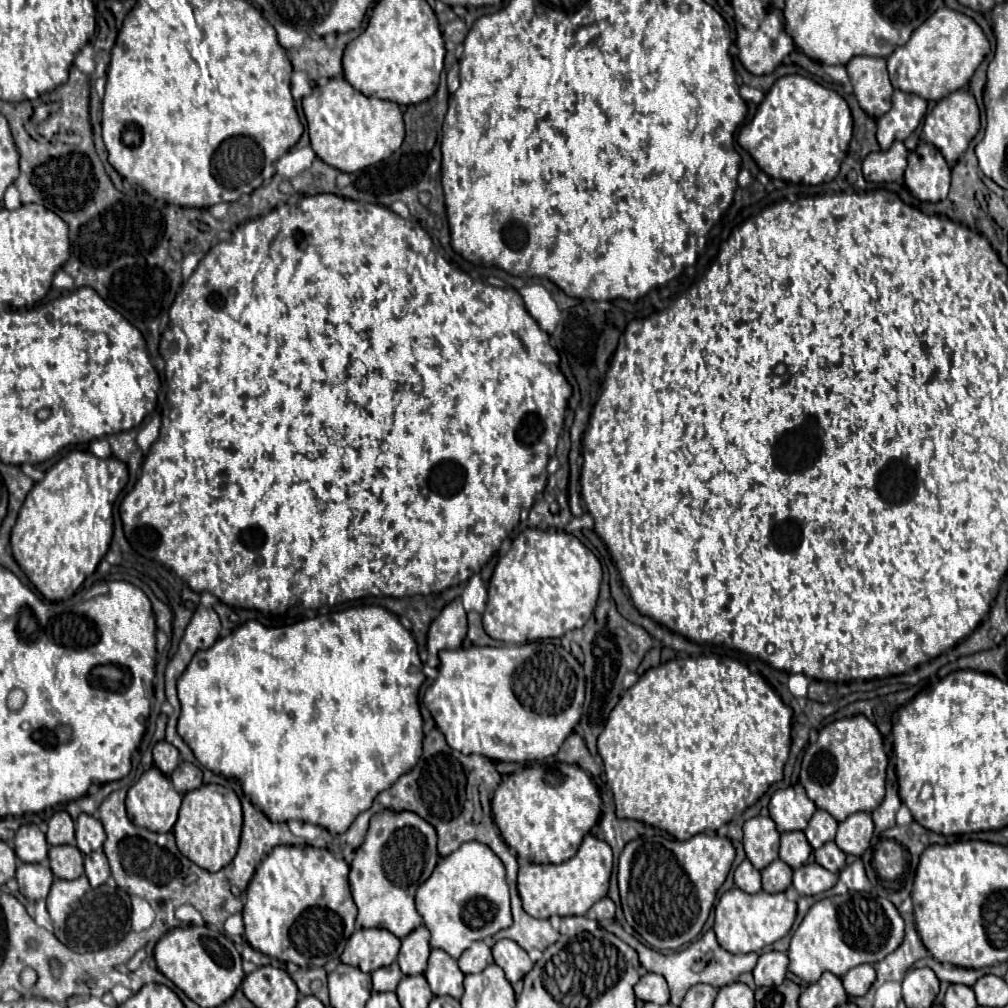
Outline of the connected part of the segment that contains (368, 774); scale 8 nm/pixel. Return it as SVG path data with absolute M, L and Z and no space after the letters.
M352 607L352 609L346 609L346 611L338 611L334 613L334 617L326 617L326 615L316 615L316 617L310 617L310 619L302 619L298 623L292 623L292 625L282 625L282 627L266 627L262 625L260 621L246 621L244 625L236 627L228 637L222 637L218 639L210 649L202 649L198 651L188 669L184 671L184 675L178 679L178 699L180 699L180 705L182 705L182 711L180 711L180 717L178 717L178 735L188 743L188 747L192 749L192 753L196 755L196 759L208 767L210 771L214 773L222 773L224 777L234 777L242 783L242 789L244 793L248 795L248 799L260 807L260 811L264 811L264 815L268 815L268 819L272 821L290 821L290 819L298 819L298 821L308 821L308 823L314 823L314 825L320 825L320 827L326 827L330 833L344 833L350 823L356 819L358 813L366 811L372 807L372 801L378 793L382 793L384 789L388 789L400 775L404 775L404 771L410 771L416 761L420 759L422 755L422 715L420 715L420 707L418 707L418 691L420 691L420 685L424 683L424 673L422 673L422 661L420 661L418 647L416 647L416 641L414 637L410 635L410 631L406 631L398 619L398 615L390 613L388 609L382 609L382 607Z

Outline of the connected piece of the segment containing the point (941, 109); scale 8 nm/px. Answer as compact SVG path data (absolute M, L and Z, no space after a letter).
M954 91L950 95L946 95L944 99L940 99L932 107L930 115L926 115L924 125L922 125L922 133L926 135L926 141L932 143L946 157L950 167L956 165L958 157L966 151L968 143L978 133L978 129L980 129L980 111L978 111L976 99L970 91Z

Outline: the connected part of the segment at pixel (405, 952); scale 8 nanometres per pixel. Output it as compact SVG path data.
M426 925L416 927L408 937L402 939L402 947L398 953L398 965L404 975L418 975L426 971L428 955L430 955L430 931Z

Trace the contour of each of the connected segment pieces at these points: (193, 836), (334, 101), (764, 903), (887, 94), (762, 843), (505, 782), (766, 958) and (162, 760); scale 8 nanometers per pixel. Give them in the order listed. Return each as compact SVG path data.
M202 785L184 795L180 815L176 827L172 829L176 835L178 849L198 867L206 871L220 871L228 865L236 851L242 831L242 805L236 793L230 787L222 785Z
M334 77L316 85L312 93L304 97L302 107L308 121L310 147L324 163L344 173L376 165L402 145L404 119L400 107L386 99L362 95L344 77Z
M734 887L720 897L714 913L716 913L714 931L718 943L732 953L750 953L750 951L760 951L766 945L772 945L790 931L796 919L796 901L790 901L784 891L782 893L760 891L748 895Z
M854 57L846 65L848 75L854 85L854 95L860 107L872 115L880 117L890 107L892 83L886 71L886 59L882 57Z
M752 817L744 823L744 851L756 869L778 859L780 833L770 817Z
M554 763L554 769L546 765L530 765L520 773L506 775L494 793L492 813L504 841L516 851L518 857L530 859L534 863L562 863L576 855L584 835L592 829L592 825L598 823L600 805L602 801L598 795L598 787L586 771L582 771L578 765Z
M766 951L758 957L754 967L754 983L758 987L776 987L784 981L788 971L788 955L782 951Z
M166 741L156 743L154 749L152 749L152 753L154 753L154 765L156 765L162 773L166 773L166 775L170 775L170 773L176 769L176 765L180 763L180 753L178 753L178 749L176 749L174 745L166 743Z

